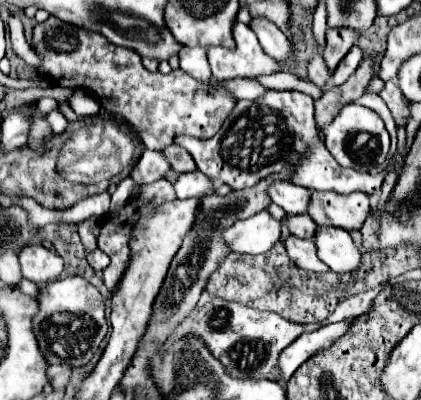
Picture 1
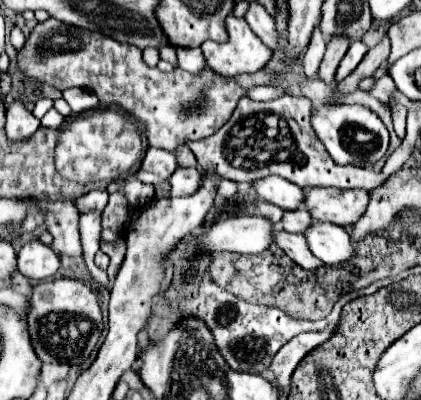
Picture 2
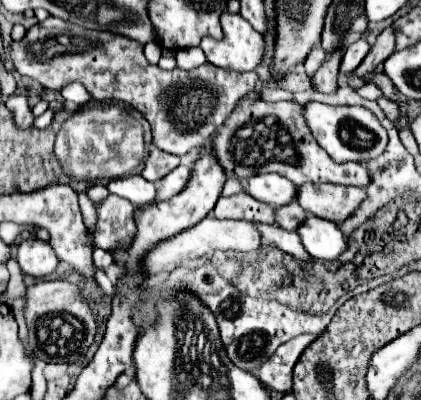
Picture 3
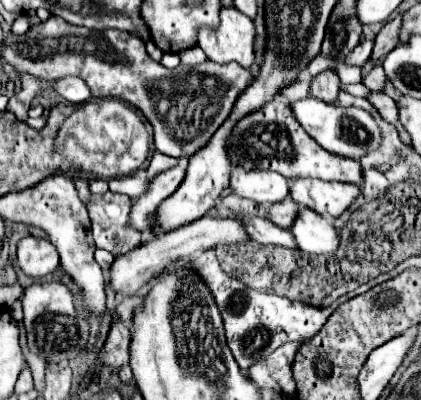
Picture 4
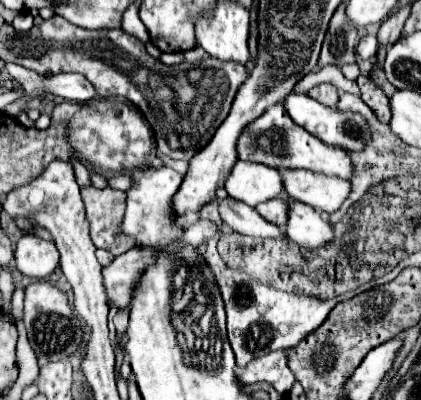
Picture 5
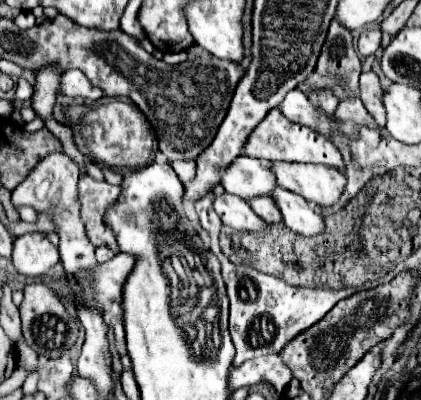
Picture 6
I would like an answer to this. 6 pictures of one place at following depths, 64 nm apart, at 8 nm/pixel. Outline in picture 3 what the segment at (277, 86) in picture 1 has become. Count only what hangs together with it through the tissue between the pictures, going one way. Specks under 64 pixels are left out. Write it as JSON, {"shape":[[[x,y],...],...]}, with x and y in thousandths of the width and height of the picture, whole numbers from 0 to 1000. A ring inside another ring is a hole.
{"shape":[[[124,40],[76,65],[48,105],[29,105],[29,155],[48,185],[81,195],[105,220],[147,225],[166,205],[195,205],[200,220],[233,255],[285,250],[295,260],[309,260],[356,305],[361,360],[418,390],[437,390],[456,370],[480,370],[480,360],[532,310],[532,300],[546,290],[565,250],[603,230],[608,205],[618,205],[608,180],[527,180],[527,170],[499,170],[499,160],[485,160],[480,170],[466,170],[451,180],[428,170],[394,180],[394,175],[380,175],[375,165],[361,165],[342,145],[337,115],[323,110],[318,100],[276,90],[266,80],[209,75]]]}

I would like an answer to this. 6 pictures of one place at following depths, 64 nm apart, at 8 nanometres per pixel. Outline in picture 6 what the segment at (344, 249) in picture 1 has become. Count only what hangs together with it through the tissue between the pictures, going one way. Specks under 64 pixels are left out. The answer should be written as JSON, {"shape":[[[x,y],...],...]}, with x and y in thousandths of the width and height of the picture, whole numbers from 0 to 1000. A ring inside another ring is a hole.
{"shape":[[[660,465],[656,480],[646,480],[646,495],[656,500],[675,540],[675,560],[698,585],[722,595],[746,595],[770,580],[765,535],[755,535],[727,500],[717,500],[717,490],[703,490],[698,480],[684,480]]]}

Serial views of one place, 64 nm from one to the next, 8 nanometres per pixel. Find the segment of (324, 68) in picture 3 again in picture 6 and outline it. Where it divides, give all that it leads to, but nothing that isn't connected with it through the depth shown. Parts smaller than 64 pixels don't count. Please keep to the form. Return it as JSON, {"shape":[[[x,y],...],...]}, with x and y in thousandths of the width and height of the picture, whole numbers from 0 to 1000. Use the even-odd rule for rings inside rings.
{"shape":[[[789,220],[741,225],[741,230],[732,235],[732,245],[741,250],[741,260],[770,270],[770,280],[779,280],[779,285],[793,285],[793,275],[798,275],[798,265],[803,265],[803,255],[808,255],[808,250],[798,245],[798,235],[789,230]]]}

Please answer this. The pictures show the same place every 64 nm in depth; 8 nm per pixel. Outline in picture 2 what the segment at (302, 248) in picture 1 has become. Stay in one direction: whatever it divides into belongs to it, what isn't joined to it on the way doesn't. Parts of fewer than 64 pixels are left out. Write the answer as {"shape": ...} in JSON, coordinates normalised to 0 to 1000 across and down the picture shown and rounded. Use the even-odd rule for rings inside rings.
{"shape":[[[675,575],[656,580],[651,595],[656,610],[665,610],[665,620],[679,630],[684,645],[694,645],[708,665],[717,665],[722,675],[751,675],[765,670],[770,660],[760,650],[751,650],[751,640],[736,630],[732,620],[732,600],[717,585],[689,585]]]}

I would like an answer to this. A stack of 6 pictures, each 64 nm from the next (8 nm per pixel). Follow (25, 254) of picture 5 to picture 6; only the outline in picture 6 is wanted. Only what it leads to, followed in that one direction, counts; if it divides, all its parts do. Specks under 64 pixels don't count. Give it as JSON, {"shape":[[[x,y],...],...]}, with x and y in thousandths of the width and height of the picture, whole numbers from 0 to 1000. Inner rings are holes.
{"shape":[[[95,580],[57,585],[33,600],[29,655],[33,670],[57,690],[105,690],[138,650],[138,620]]]}

